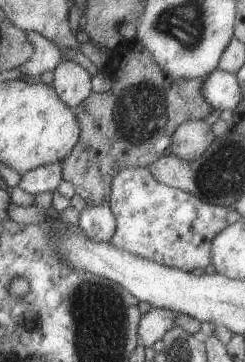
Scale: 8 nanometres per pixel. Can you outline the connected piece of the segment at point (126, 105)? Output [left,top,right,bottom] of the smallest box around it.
[60,38,213,205]

